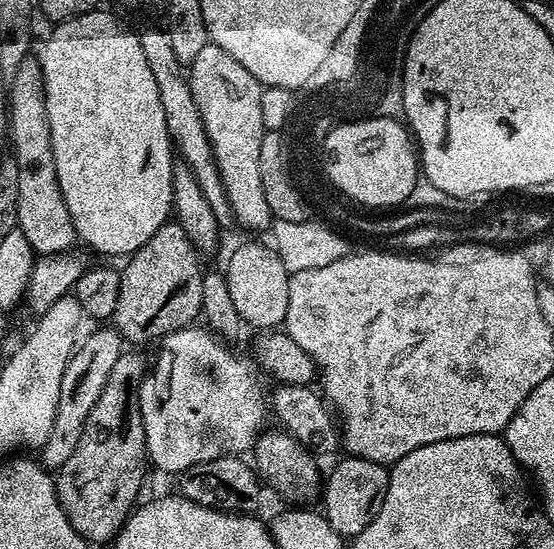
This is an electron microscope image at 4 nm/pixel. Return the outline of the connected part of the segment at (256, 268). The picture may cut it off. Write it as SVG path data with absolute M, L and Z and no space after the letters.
M254 242L240 245L233 250L224 267L224 275L236 312L245 325L252 325L259 330L272 330L285 321L290 274L271 245Z

